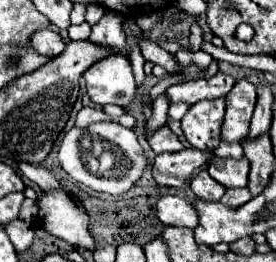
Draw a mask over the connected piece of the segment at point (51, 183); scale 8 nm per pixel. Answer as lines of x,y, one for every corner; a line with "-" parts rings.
17,161
17,169
19,169
27,179
31,179
33,183
37,183
37,185
39,185
41,189
45,189
45,191
51,191
51,189
59,189
59,187
61,187
59,181
53,177
53,173
47,171
47,169
43,169
43,167
35,167
35,165
27,165
27,163

